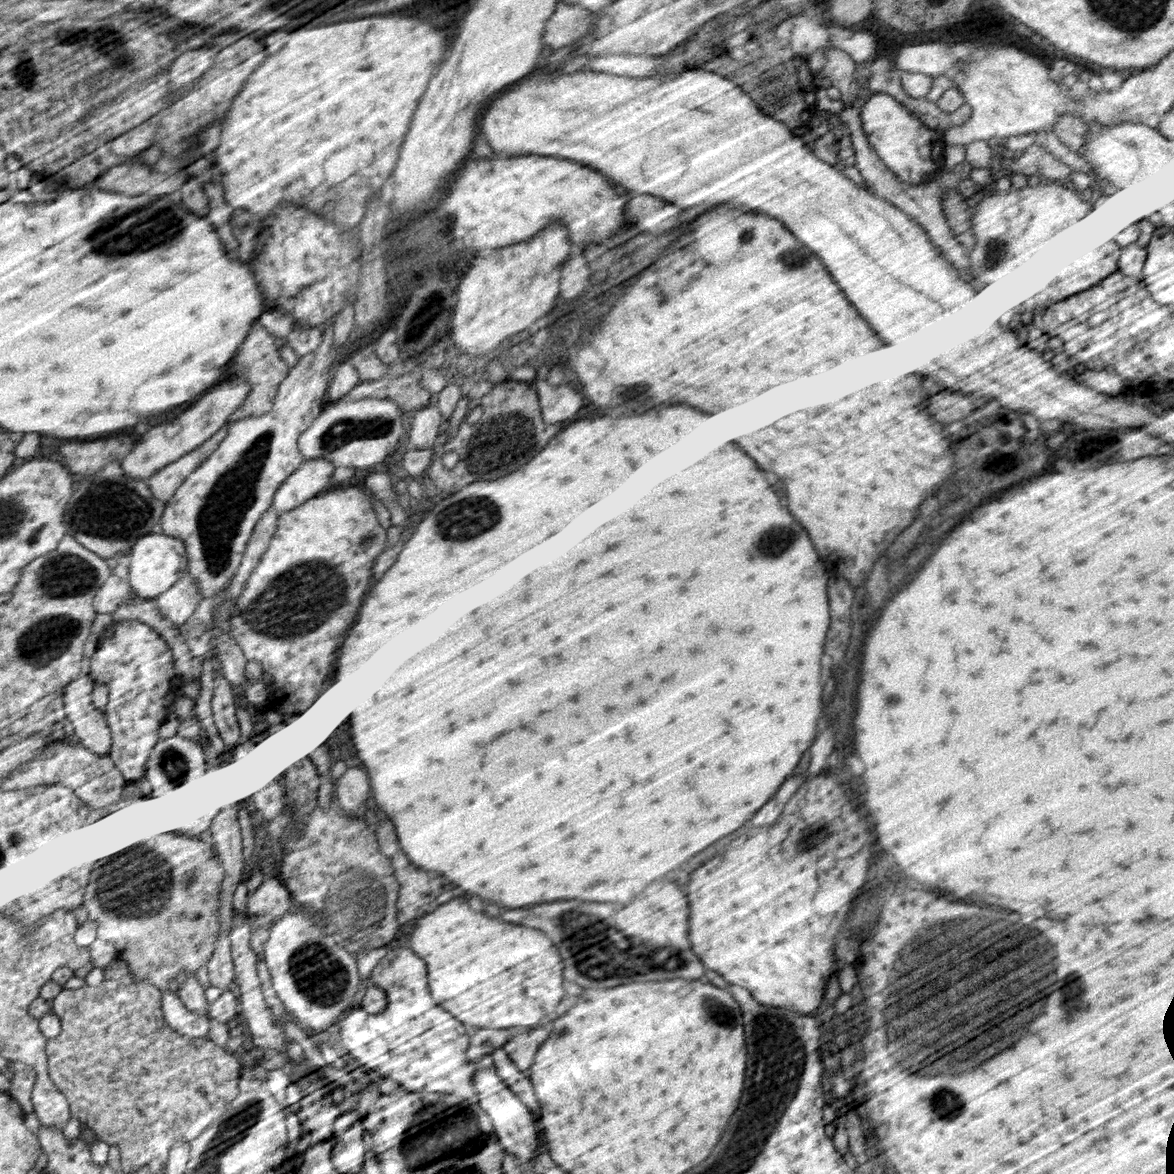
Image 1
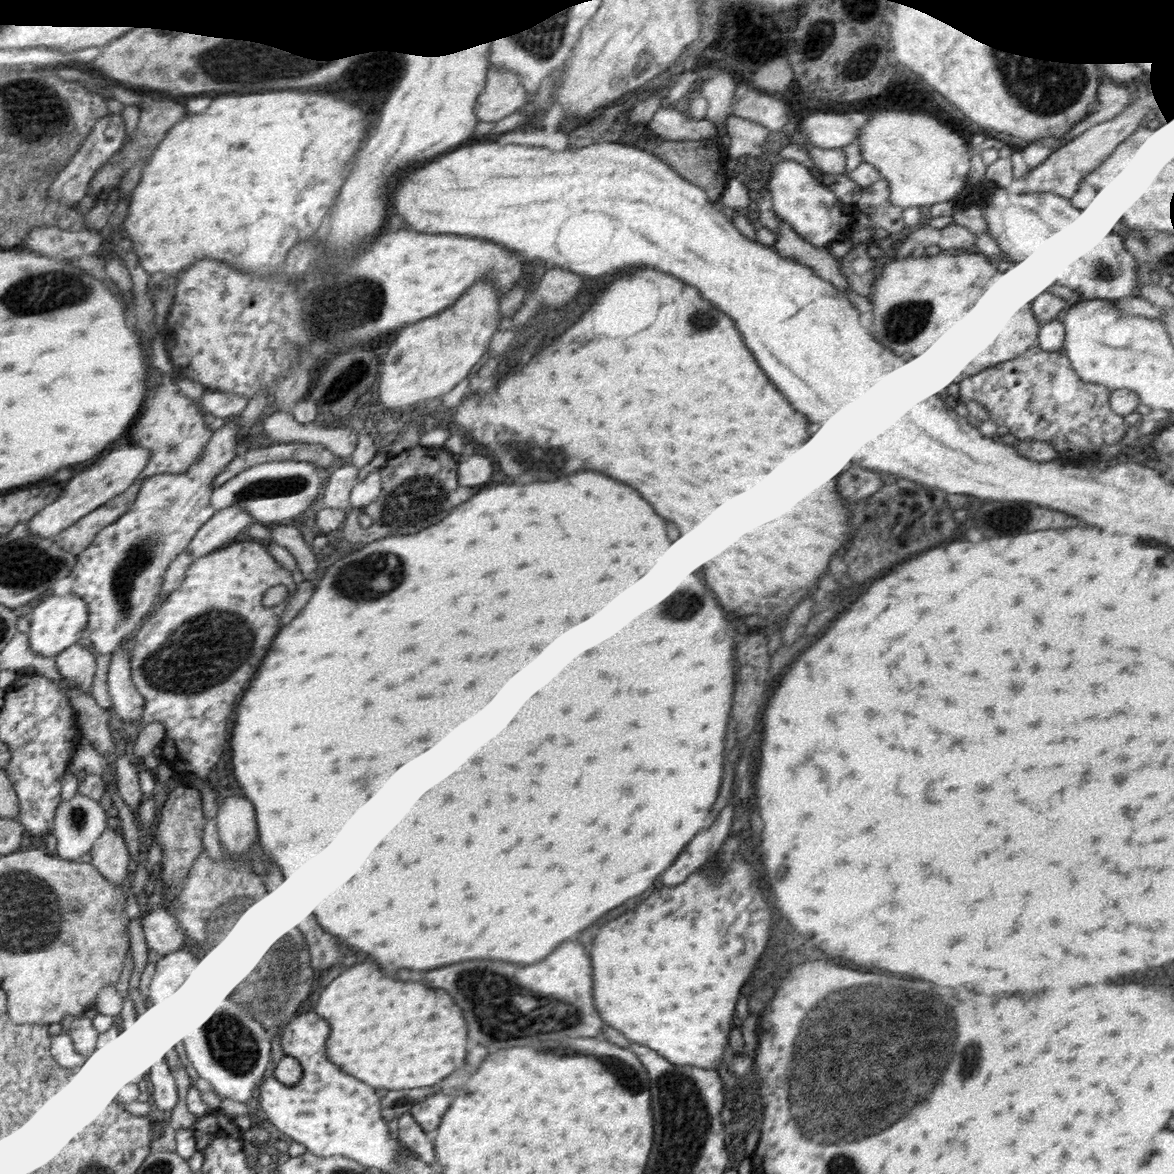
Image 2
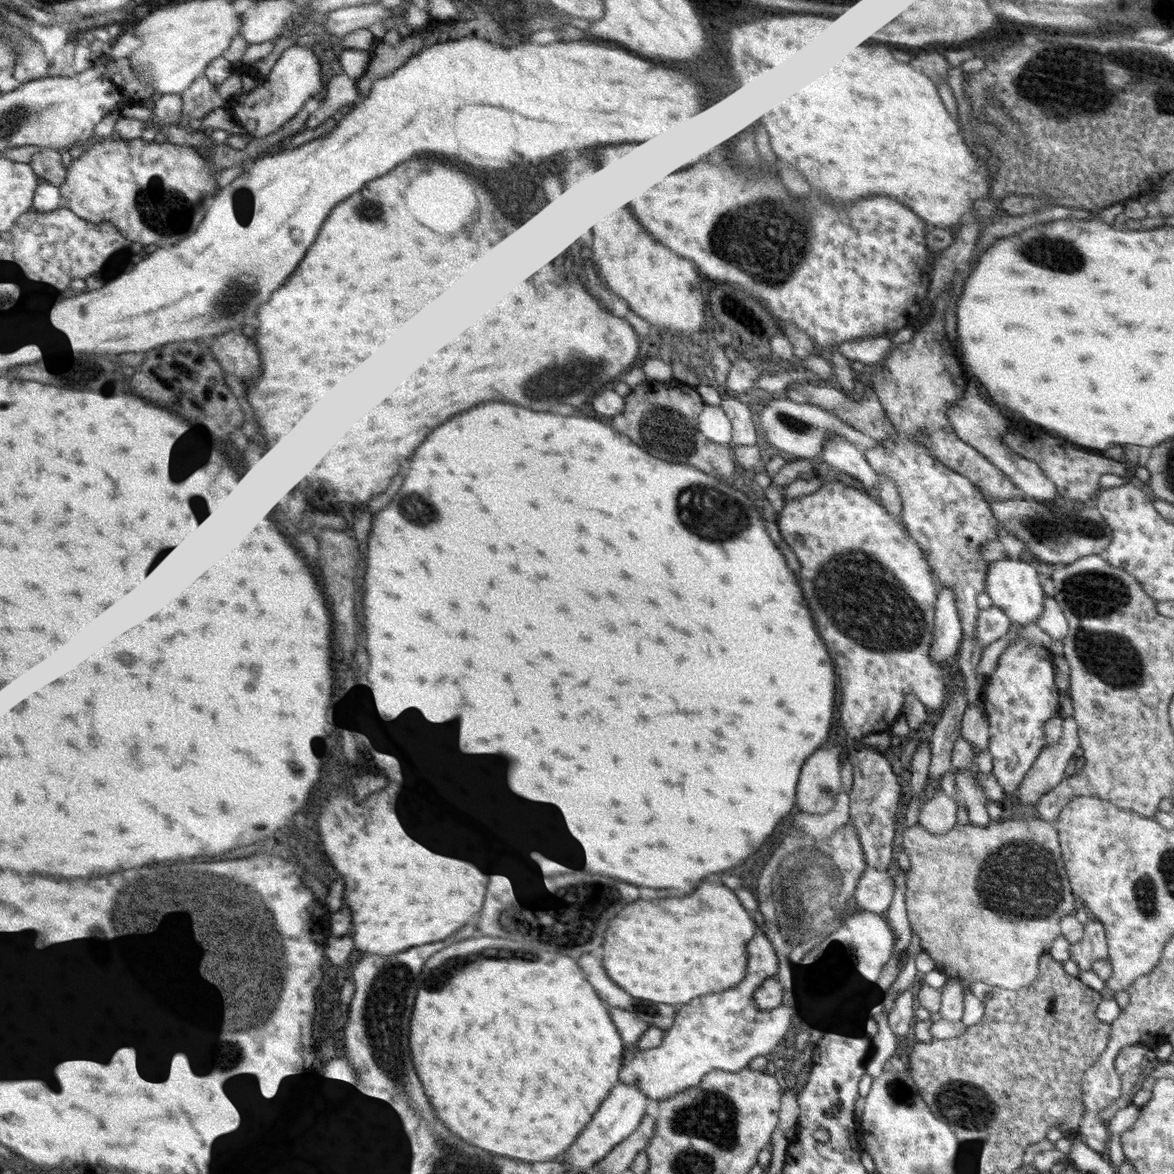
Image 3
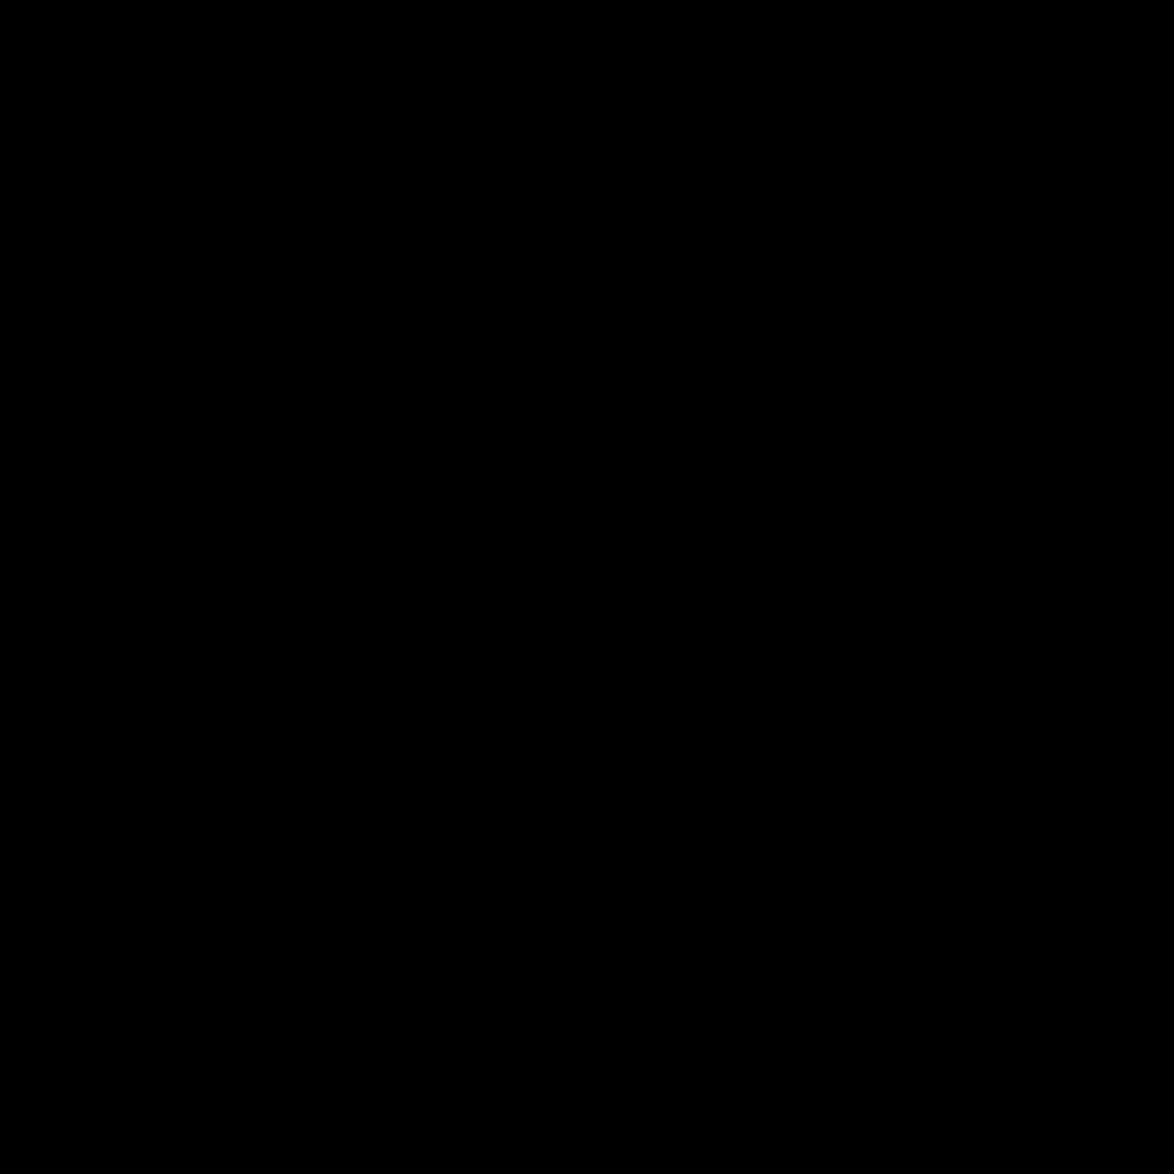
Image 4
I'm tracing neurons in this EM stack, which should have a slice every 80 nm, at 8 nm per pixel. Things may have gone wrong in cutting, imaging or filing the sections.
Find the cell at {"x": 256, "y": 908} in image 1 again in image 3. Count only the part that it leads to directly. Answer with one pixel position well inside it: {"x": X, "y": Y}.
{"x": 874, "y": 892}

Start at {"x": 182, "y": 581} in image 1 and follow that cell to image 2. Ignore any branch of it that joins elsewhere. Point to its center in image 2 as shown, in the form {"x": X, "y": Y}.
{"x": 77, "y": 665}

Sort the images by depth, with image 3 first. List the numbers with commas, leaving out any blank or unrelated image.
3, 2, 1

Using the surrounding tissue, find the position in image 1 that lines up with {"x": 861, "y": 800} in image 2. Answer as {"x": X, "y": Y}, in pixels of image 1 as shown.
{"x": 953, "y": 736}

